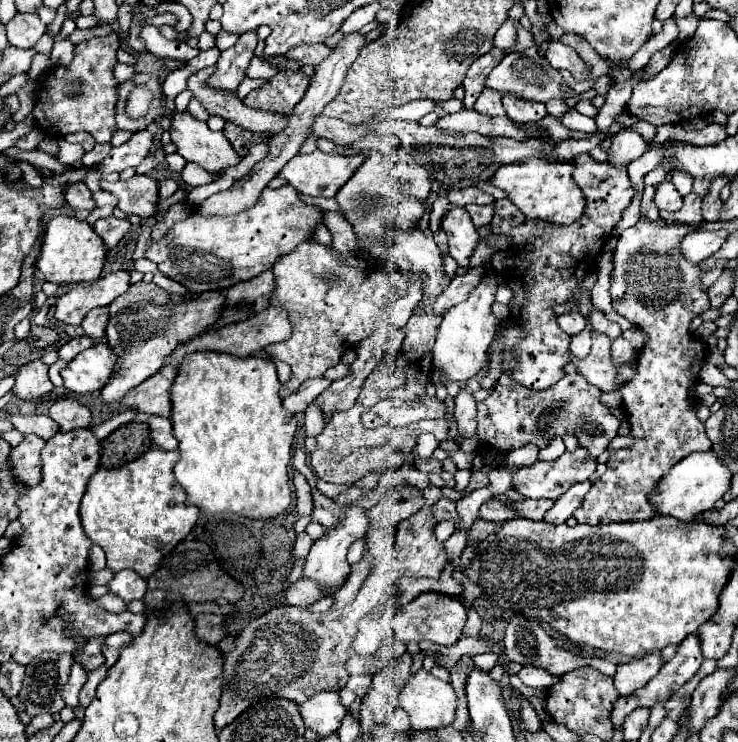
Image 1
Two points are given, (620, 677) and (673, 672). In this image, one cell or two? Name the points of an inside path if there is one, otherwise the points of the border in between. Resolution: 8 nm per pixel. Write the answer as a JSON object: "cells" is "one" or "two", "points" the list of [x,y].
{"cells":"two","points":[[619,696],[631,695],[634,691],[645,687],[652,677],[659,675],[659,672],[663,670],[667,662]]}

